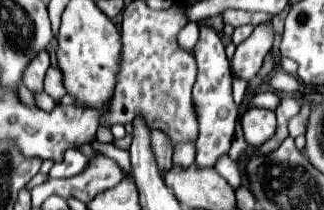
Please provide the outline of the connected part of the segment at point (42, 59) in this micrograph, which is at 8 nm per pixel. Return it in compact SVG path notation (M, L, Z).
M42 51L36 57L36 61L32 61L32 65L28 65L28 71L24 73L24 85L32 93L42 93L44 91L44 77L46 77L48 67L50 67L50 55L46 51Z

